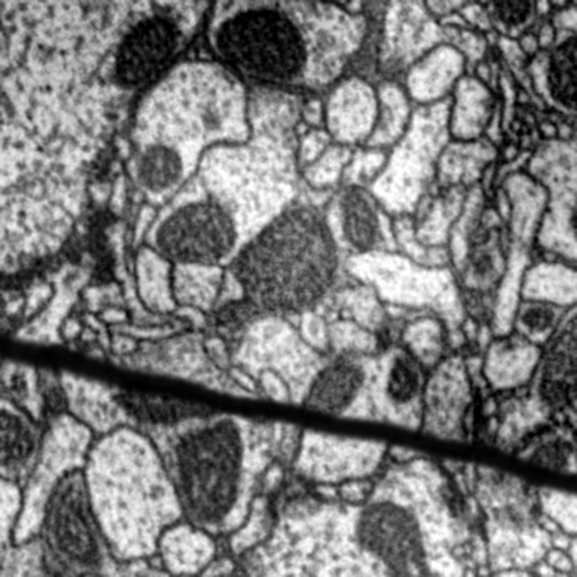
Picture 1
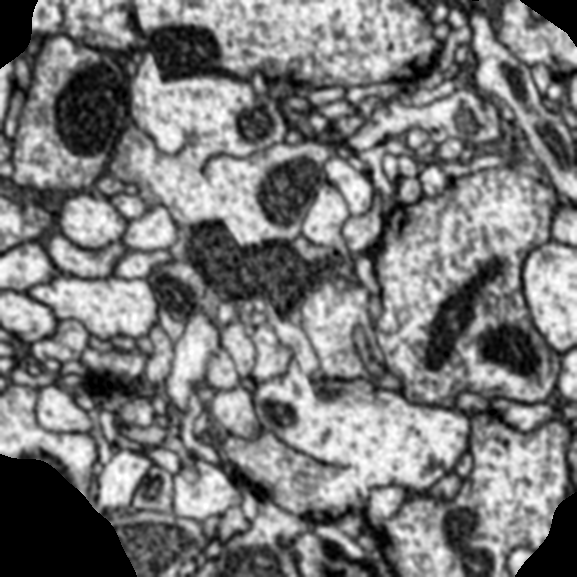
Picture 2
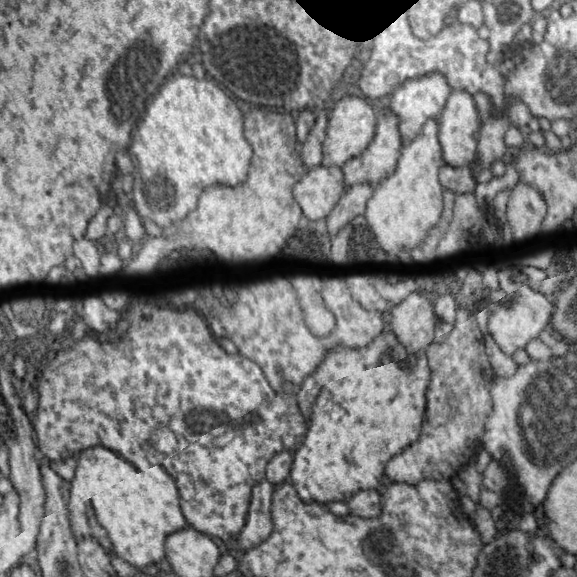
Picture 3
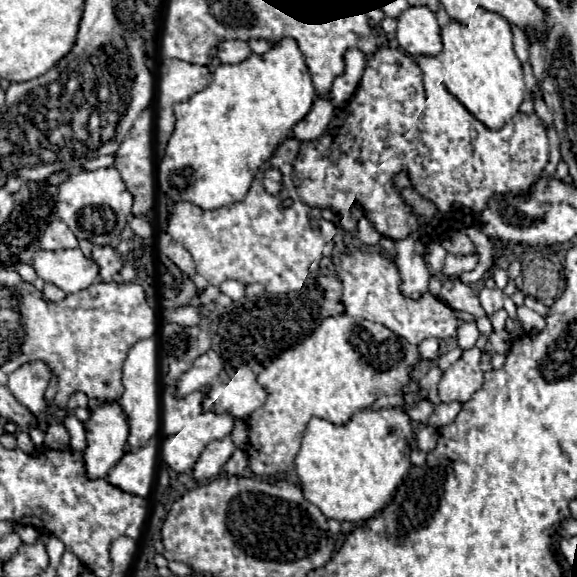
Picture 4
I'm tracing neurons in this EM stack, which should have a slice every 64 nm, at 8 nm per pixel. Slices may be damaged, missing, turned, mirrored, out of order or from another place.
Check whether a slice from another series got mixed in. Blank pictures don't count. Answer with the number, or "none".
none

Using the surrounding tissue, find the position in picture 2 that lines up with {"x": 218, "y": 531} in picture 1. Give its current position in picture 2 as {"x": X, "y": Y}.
{"x": 547, "y": 389}

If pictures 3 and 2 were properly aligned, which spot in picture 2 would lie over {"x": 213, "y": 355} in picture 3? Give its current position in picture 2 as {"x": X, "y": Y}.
{"x": 397, "y": 299}

